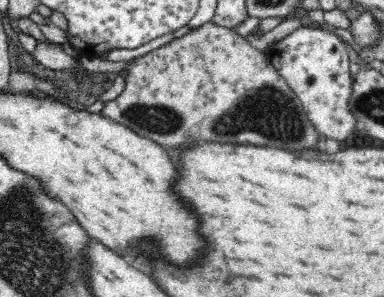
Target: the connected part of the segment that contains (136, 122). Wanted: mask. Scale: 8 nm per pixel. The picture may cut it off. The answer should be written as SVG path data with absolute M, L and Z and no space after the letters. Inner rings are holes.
M212 21L138 57L127 70L124 90L116 100L107 102L101 114L162 146L182 148L194 142L214 140L224 144L252 142L256 146L274 146L296 152L302 148L314 148L320 138L321 134L310 122L302 102L277 72L268 53L252 47L244 36L238 36L230 28L222 28Z

